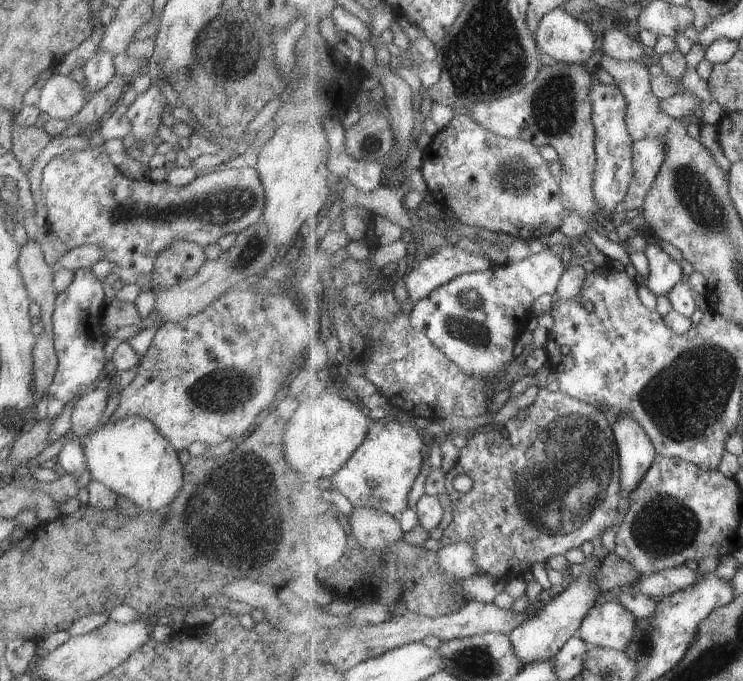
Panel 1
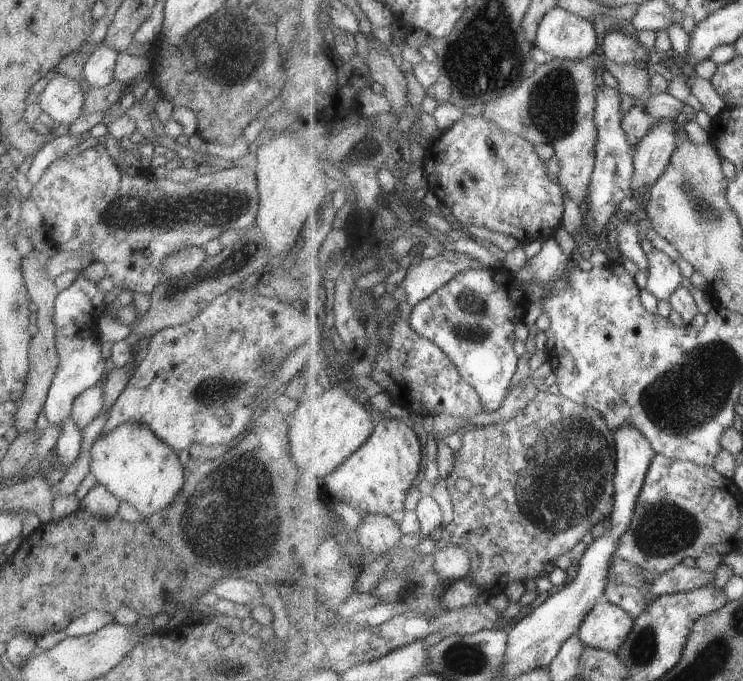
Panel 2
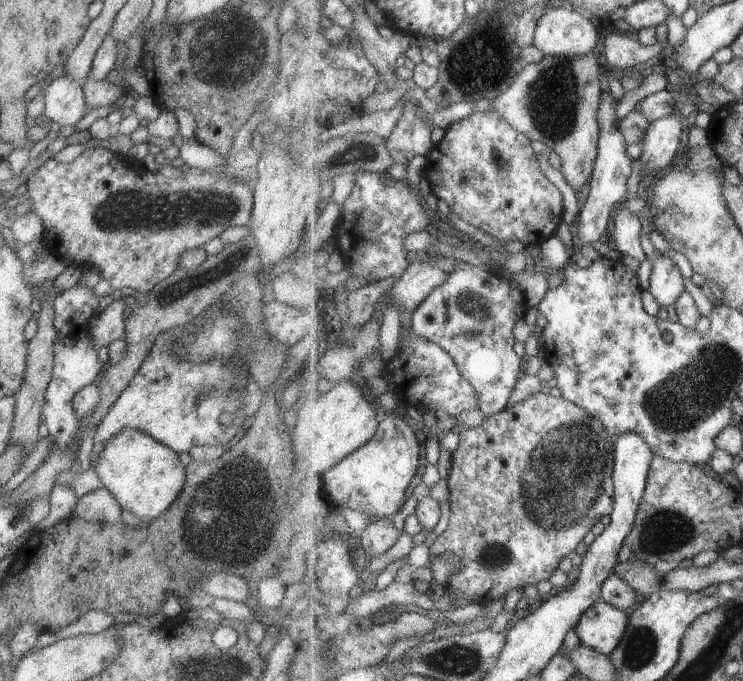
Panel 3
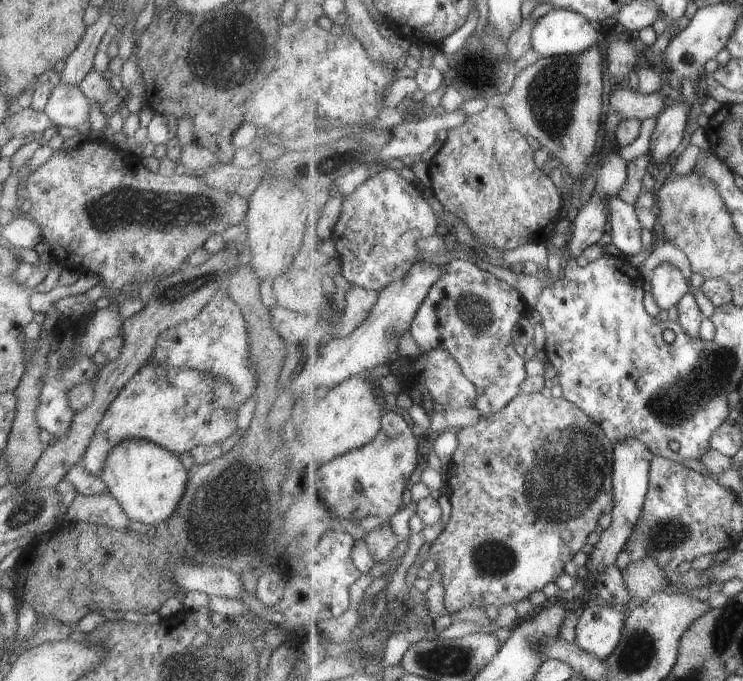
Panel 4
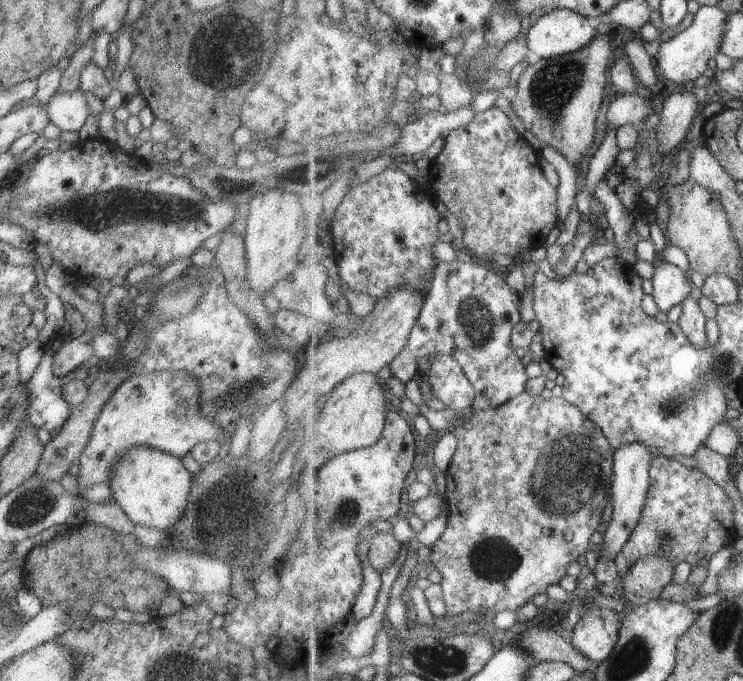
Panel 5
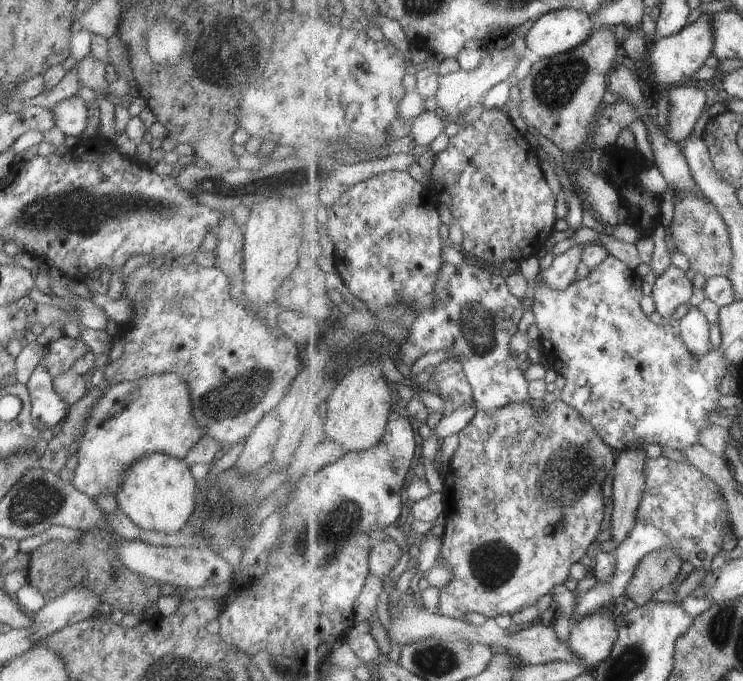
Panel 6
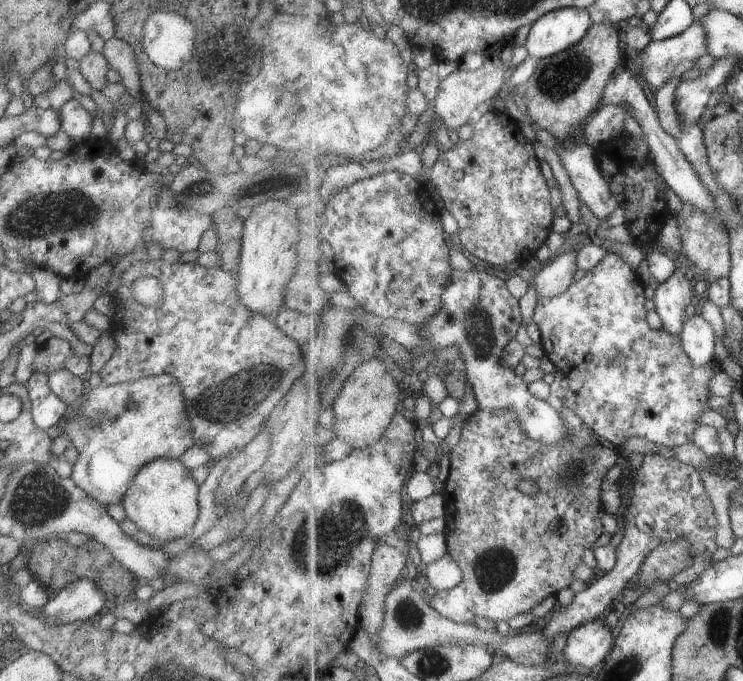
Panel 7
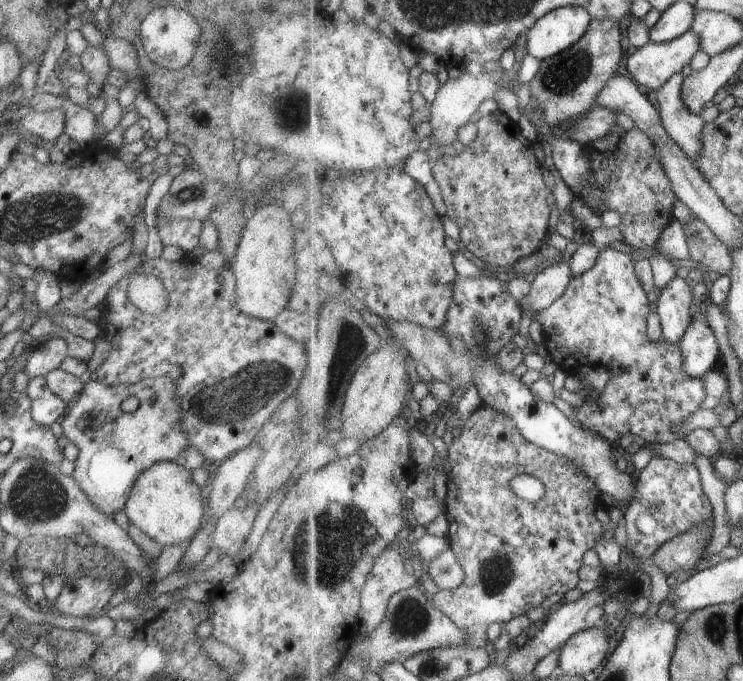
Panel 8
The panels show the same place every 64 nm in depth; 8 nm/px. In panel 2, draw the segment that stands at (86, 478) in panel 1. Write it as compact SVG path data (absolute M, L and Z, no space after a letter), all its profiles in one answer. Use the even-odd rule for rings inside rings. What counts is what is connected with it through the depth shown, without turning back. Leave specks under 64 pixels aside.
M84 271L77 272L76 280L55 298L53 321L55 324L55 347L59 354L59 363L50 385L44 406L47 420L52 424L62 424L62 434L55 444L53 454L59 458L64 470L78 462L82 448L81 430L71 420L74 399L87 388L102 382L106 376L109 362L102 356L97 331L97 322L106 314L105 292L98 283L90 281Z

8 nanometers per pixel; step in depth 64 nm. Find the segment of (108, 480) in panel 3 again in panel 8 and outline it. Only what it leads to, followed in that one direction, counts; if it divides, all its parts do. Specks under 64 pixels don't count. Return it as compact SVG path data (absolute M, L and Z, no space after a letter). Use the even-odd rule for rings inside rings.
M176 461L157 462L140 473L123 510L130 523L134 523L162 548L176 545L195 536L200 527L204 514L200 489L191 470Z

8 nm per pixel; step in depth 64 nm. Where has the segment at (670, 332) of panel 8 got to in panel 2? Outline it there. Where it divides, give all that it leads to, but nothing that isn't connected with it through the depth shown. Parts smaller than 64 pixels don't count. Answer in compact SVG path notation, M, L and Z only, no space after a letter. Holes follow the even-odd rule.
M648 239L643 242L643 247L651 262L647 288L660 300L671 300L671 296L684 282L685 274L681 264L677 258L658 250Z

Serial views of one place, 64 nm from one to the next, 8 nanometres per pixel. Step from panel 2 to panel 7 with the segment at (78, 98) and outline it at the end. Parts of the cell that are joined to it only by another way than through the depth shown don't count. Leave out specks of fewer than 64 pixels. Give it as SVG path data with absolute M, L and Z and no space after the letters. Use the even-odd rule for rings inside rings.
M77 99L67 100L58 110L61 130L80 143L90 136L93 118Z

